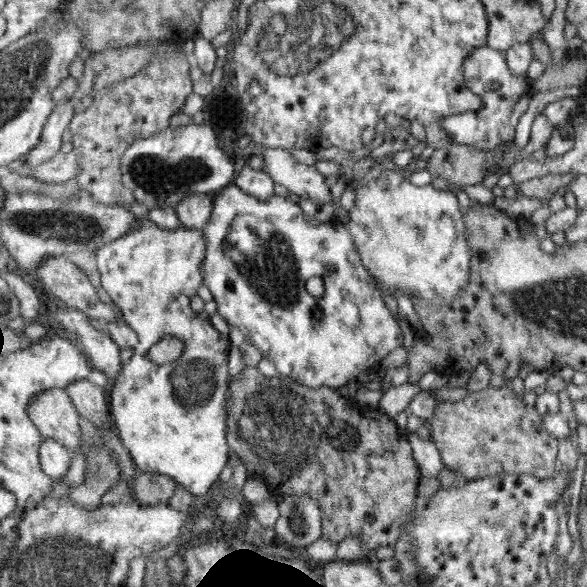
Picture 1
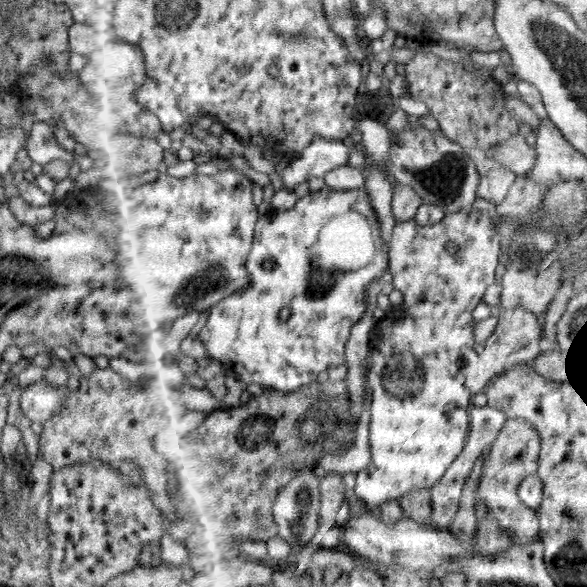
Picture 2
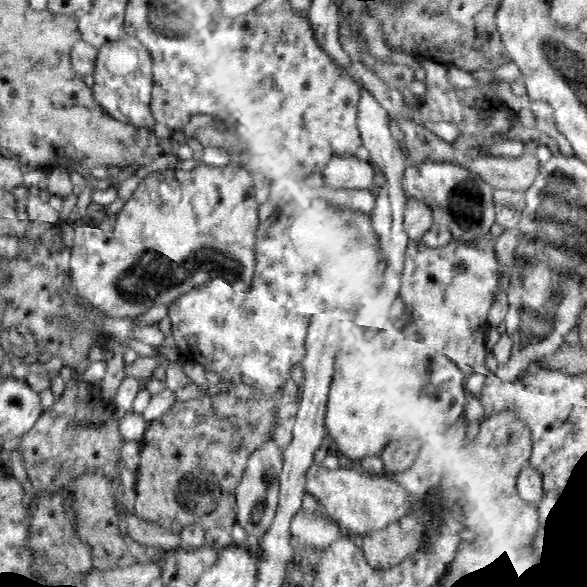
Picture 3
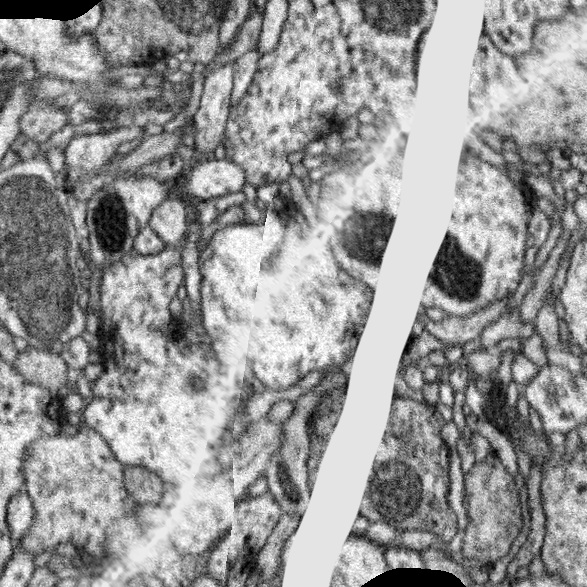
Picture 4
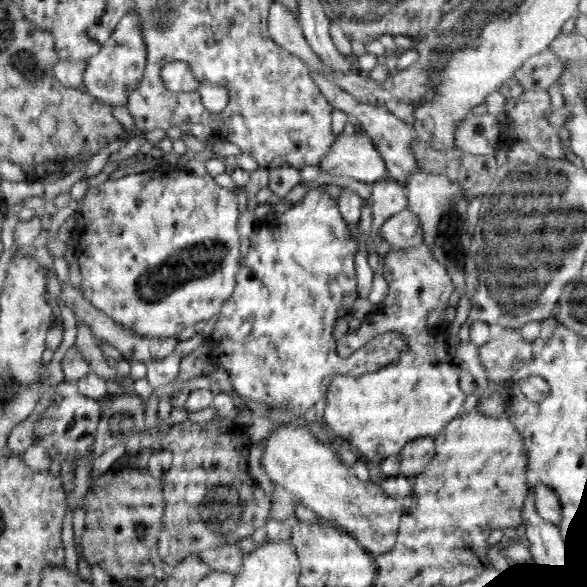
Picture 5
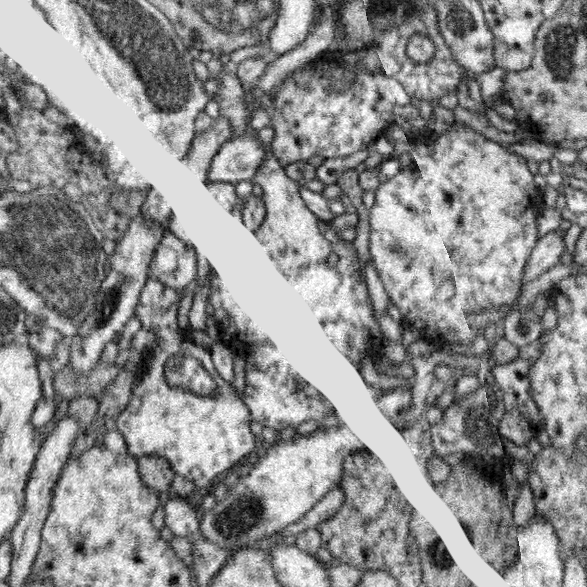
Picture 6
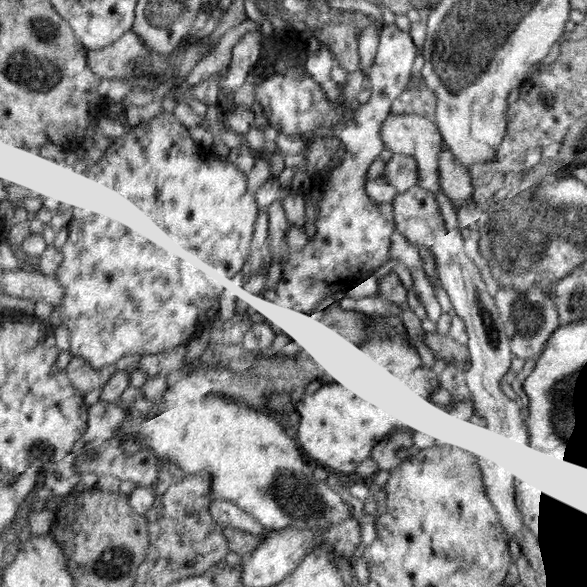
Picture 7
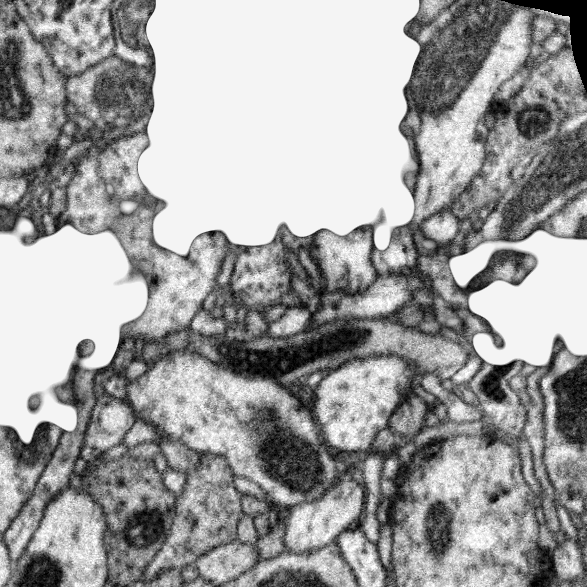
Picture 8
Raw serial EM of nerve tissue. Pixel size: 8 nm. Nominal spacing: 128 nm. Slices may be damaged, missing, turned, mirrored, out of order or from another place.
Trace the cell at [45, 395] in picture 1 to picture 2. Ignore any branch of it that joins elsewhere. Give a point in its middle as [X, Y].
[513, 452]

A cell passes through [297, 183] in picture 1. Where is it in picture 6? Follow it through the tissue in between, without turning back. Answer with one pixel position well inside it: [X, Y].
[241, 159]

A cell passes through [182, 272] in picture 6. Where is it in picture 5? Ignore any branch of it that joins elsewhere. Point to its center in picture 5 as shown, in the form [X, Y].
[401, 230]

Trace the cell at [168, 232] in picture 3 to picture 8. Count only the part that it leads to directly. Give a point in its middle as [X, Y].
[135, 253]

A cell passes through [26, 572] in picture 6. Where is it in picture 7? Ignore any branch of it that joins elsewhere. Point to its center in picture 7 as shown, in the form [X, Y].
[488, 356]

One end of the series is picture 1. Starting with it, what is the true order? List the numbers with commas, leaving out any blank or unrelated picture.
1, 2, 3, 4, 5, 6, 7, 8

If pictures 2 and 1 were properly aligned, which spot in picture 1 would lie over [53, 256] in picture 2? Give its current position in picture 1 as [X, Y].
[542, 279]

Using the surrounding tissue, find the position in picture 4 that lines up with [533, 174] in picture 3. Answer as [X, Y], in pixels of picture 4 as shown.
[50, 178]

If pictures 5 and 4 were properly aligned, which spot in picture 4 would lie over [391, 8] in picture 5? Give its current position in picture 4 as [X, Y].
[170, 28]

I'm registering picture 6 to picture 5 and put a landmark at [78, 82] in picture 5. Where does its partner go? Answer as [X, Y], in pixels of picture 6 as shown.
[513, 61]

